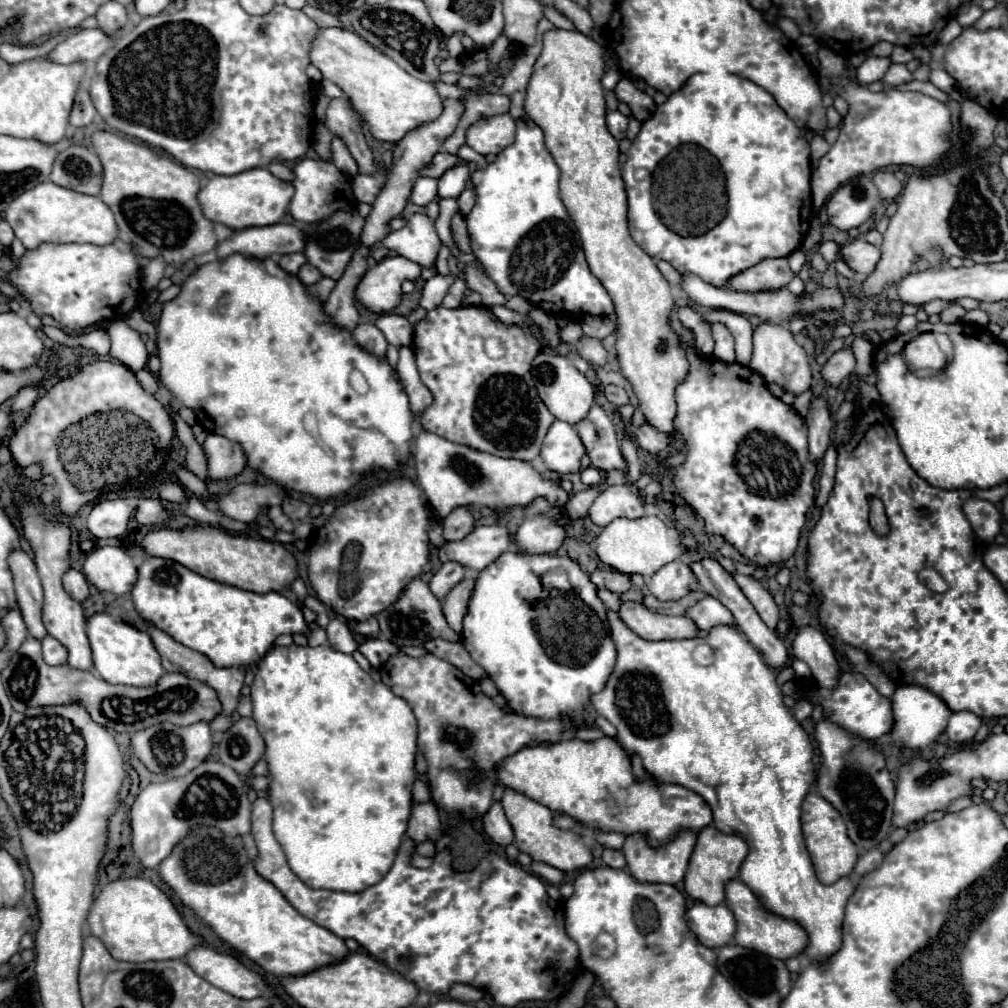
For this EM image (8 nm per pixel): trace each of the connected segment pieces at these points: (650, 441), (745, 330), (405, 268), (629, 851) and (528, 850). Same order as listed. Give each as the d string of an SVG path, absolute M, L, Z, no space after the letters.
M644 422L644 424L636 430L636 444L638 444L642 450L650 452L652 456L654 456L658 450L664 450L668 444L674 444L674 442L676 442L674 438L658 432L658 430L652 428L648 422Z
M710 310L704 314L706 322L722 322L726 324L726 328L732 332L734 340L736 340L736 362L746 366L750 362L752 356L752 336L754 336L754 328L752 324L734 312L722 312L722 310Z
M388 256L370 268L356 288L356 298L372 312L390 312L400 304L402 282L418 280L422 268L404 256Z
M680 832L674 842L654 850L646 844L646 840L642 836L634 834L634 836L626 836L622 852L624 852L624 858L628 862L630 876L636 878L638 882L644 882L644 884L678 884L686 874L688 860L692 856L694 844L696 844L696 834L694 832Z
M510 788L504 790L504 796L500 802L502 802L506 818L514 830L516 844L518 844L520 852L528 854L536 862L544 862L548 866L562 870L562 872L582 870L582 868L588 868L592 864L592 850L584 846L584 842L578 834L552 826L552 818L554 818L552 810L548 810L546 806L542 806L542 804L526 798L524 794L510 790Z

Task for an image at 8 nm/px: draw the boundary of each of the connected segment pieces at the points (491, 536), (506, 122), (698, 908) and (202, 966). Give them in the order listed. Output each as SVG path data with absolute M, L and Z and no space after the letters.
M478 526L466 540L448 542L440 548L440 562L458 562L470 570L480 572L494 562L512 544L512 538L504 526Z
M510 114L490 116L490 120L478 120L478 124L470 124L466 130L466 144L474 148L478 154L498 154L502 148L514 142L516 122Z
M696 902L686 912L686 922L698 940L708 948L722 948L722 944L734 942L734 914L726 904L706 906Z
M196 946L182 960L188 966L192 966L192 970L204 980L208 980L212 986L236 998L246 998L246 1000L256 996L270 998L274 994L272 988L264 984L260 974L248 970L228 954L220 954L206 946Z

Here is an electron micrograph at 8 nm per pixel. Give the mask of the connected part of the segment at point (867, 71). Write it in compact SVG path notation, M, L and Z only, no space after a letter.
M866 58L864 64L858 68L858 82L860 84L870 84L882 80L890 66L890 58Z

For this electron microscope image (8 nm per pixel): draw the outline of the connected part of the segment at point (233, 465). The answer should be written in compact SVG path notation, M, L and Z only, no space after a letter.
M210 434L204 440L202 450L208 460L208 480L214 480L214 482L232 480L246 466L246 458L244 458L242 448L224 436Z

